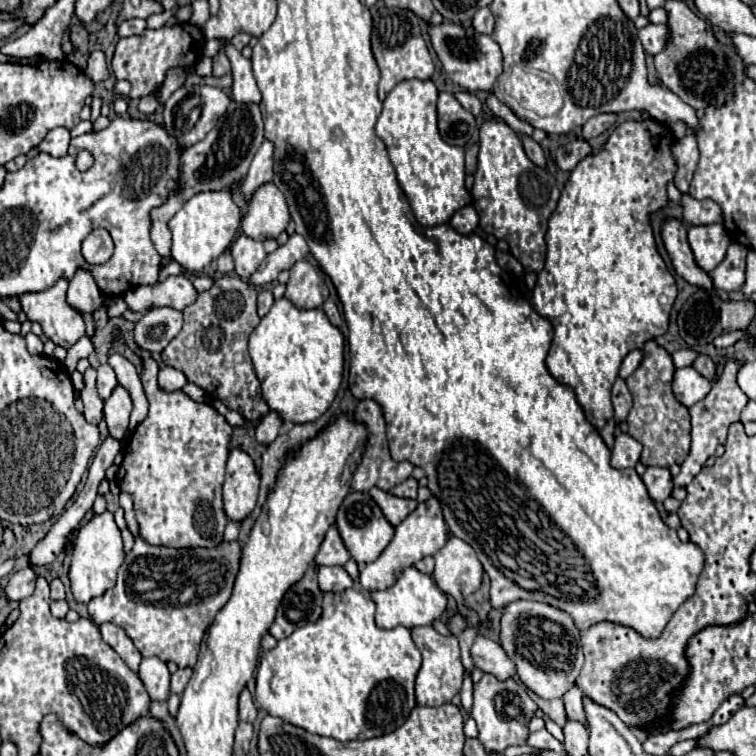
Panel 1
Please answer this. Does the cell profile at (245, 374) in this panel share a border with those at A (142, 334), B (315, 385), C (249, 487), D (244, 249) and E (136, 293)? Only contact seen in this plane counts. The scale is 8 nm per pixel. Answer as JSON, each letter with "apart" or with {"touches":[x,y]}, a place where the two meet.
{"A":{"touches":[176,333]},"B":{"touches":[253,366]},"C":"apart","D":{"touches":[240,277]},"E":{"touches":[192,303]}}

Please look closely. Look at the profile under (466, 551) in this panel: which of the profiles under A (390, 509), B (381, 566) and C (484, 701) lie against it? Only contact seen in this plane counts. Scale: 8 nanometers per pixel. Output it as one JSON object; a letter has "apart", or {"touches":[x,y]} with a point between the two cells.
{"A":"apart","B":{"touches":[440,547]},"C":"apart"}

